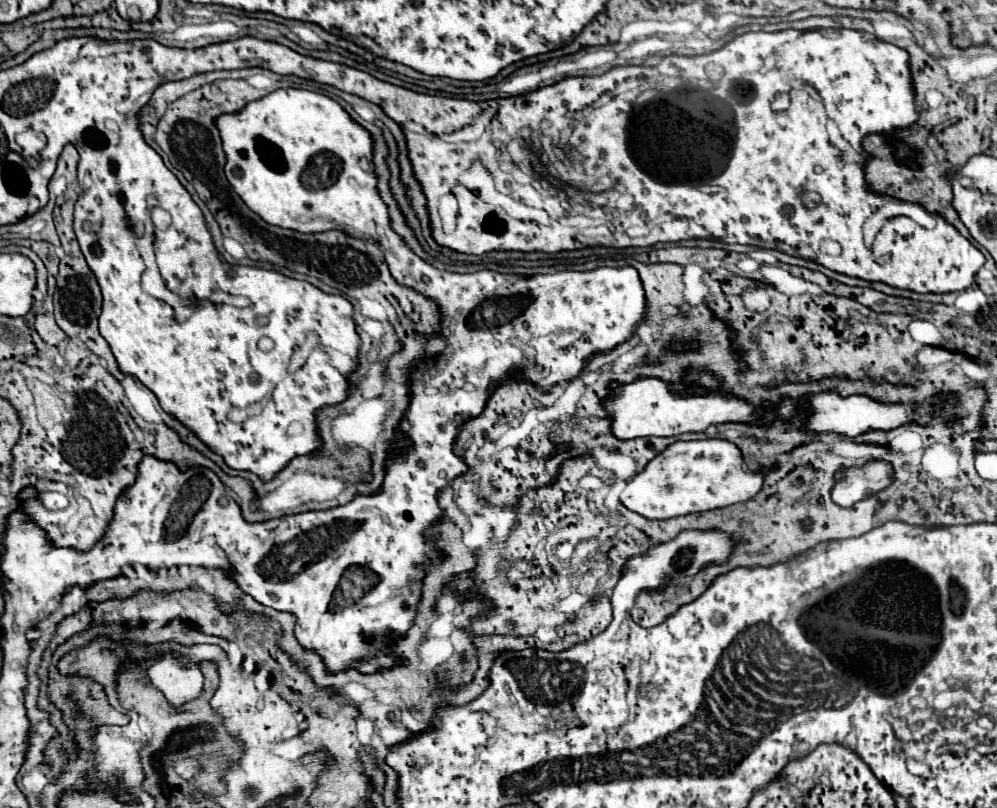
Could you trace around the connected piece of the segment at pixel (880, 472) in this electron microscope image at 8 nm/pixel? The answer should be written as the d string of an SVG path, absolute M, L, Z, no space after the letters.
M871 460L861 468L841 470L835 474L835 479L832 500L847 508L863 500L867 494L875 494L891 484L889 468L885 468L885 462L881 460Z

